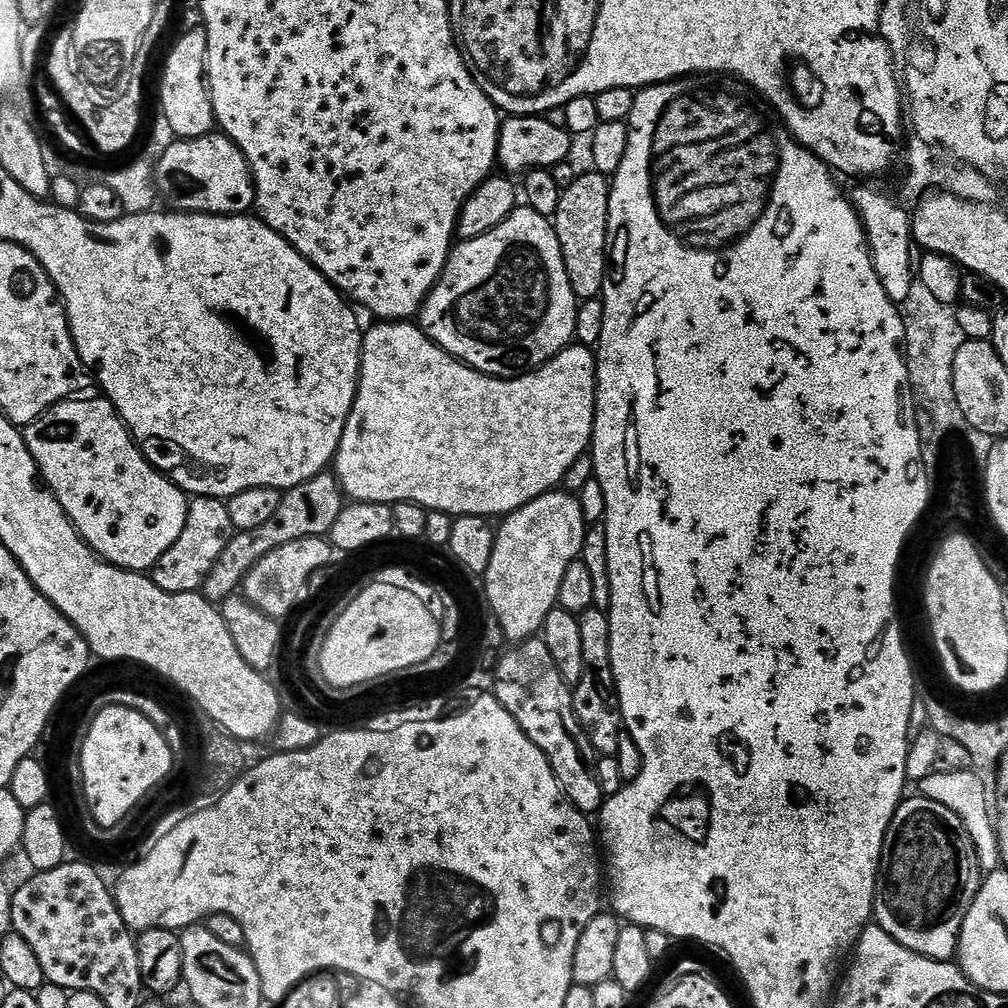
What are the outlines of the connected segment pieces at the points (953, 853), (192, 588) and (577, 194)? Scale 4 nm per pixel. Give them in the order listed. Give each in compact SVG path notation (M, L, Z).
M913 794L913 796L911 796L912 795L909 795L907 798L901 800L898 810L886 830L886 838L884 839L882 854L880 855L880 876L876 879L874 920L875 923L882 926L882 930L886 930L886 934L890 934L895 940L902 942L902 946L906 946L910 950L914 950L918 954L922 954L931 960L948 962L957 955L960 946L962 922L966 918L966 914L970 910L970 906L974 902L974 898L978 894L982 883L978 854L976 853L974 842L970 842L970 834L966 834L966 826L962 826L962 818L958 818L958 814L954 814L954 810L946 810L946 806L941 806L939 802L930 802L930 798L919 794Z
M197 496L189 503L186 514L186 526L182 526L182 534L178 534L178 542L158 558L158 562L150 569L150 579L162 590L172 594L200 592L204 587L210 570L222 558L222 550L230 546L234 529L230 522L230 510L227 503L218 496Z
M581 171L576 180L570 182L570 186L562 189L554 217L558 242L562 246L562 258L566 262L566 274L580 302L597 299L603 293L610 267L610 180L601 172L587 171Z

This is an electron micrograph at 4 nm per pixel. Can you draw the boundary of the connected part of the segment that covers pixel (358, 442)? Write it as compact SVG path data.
M376 322L373 323L372 329L364 332L364 345L362 346L362 362L360 363L360 385L356 391L356 401L350 410L350 418L346 422L346 430L342 434L342 442L340 448L336 451L334 461L334 475L340 481L340 487L343 488L345 497L349 501L359 502L362 504L401 504L403 500L406 502L414 502L421 504L427 508L429 512L447 512L449 516L455 518L457 516L487 516L489 518L503 518L509 512L516 512L522 506L526 506L530 502L534 502L534 498L538 498L542 494L553 491L557 486L563 485L564 476L570 470L574 462L577 462L580 456L585 455L589 451L592 443L592 431L594 430L594 418L596 417L596 354L591 348L585 348L582 344L575 342L562 349L553 360L548 360L542 367L537 368L535 372L526 372L523 376L514 376L510 380L502 380L499 376L487 376L478 370L471 368L469 364L464 364L460 360L455 360L446 350L442 350L436 343L426 335L426 333L412 322Z

